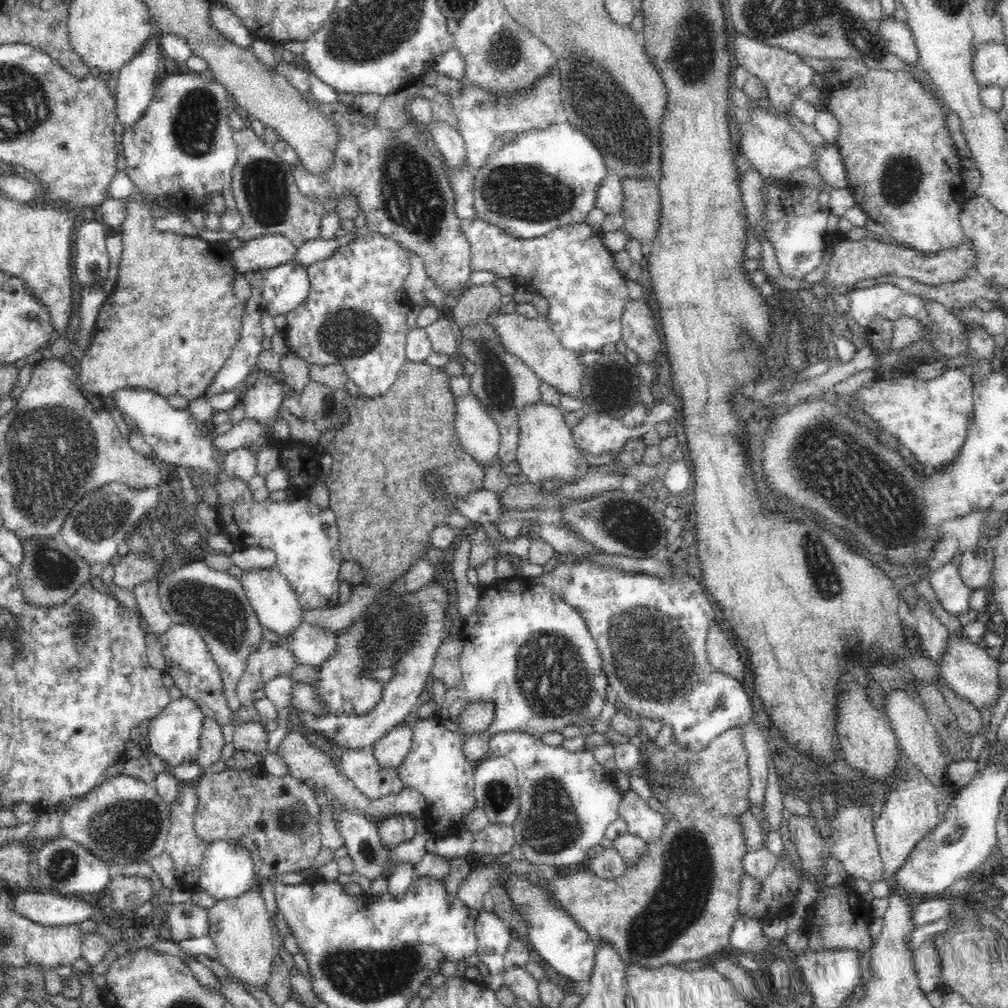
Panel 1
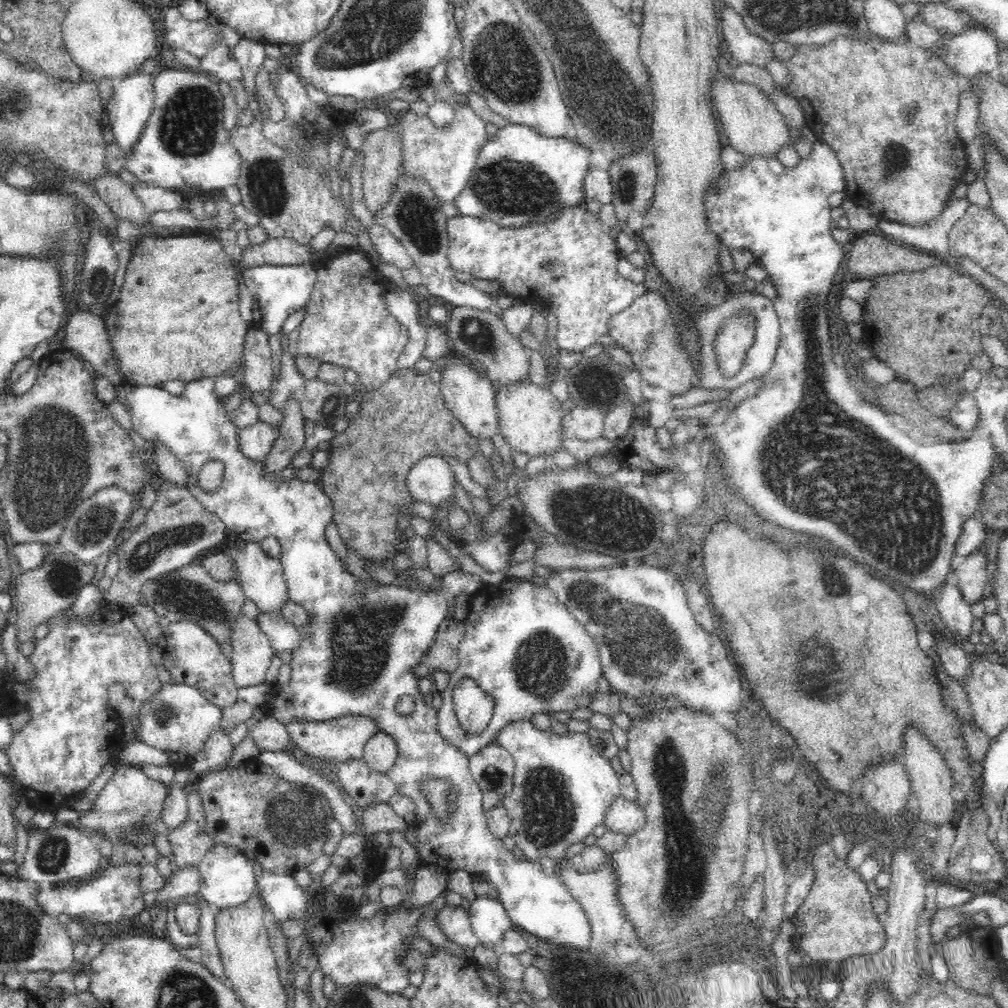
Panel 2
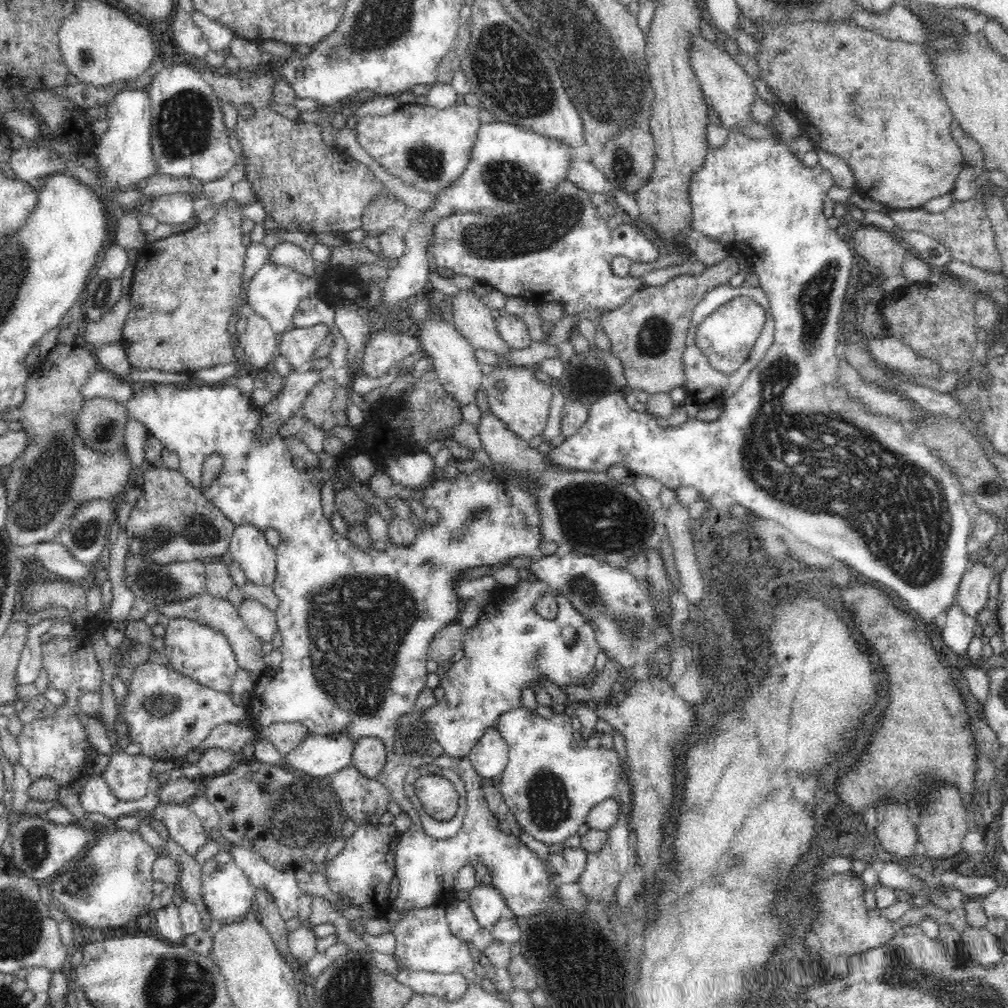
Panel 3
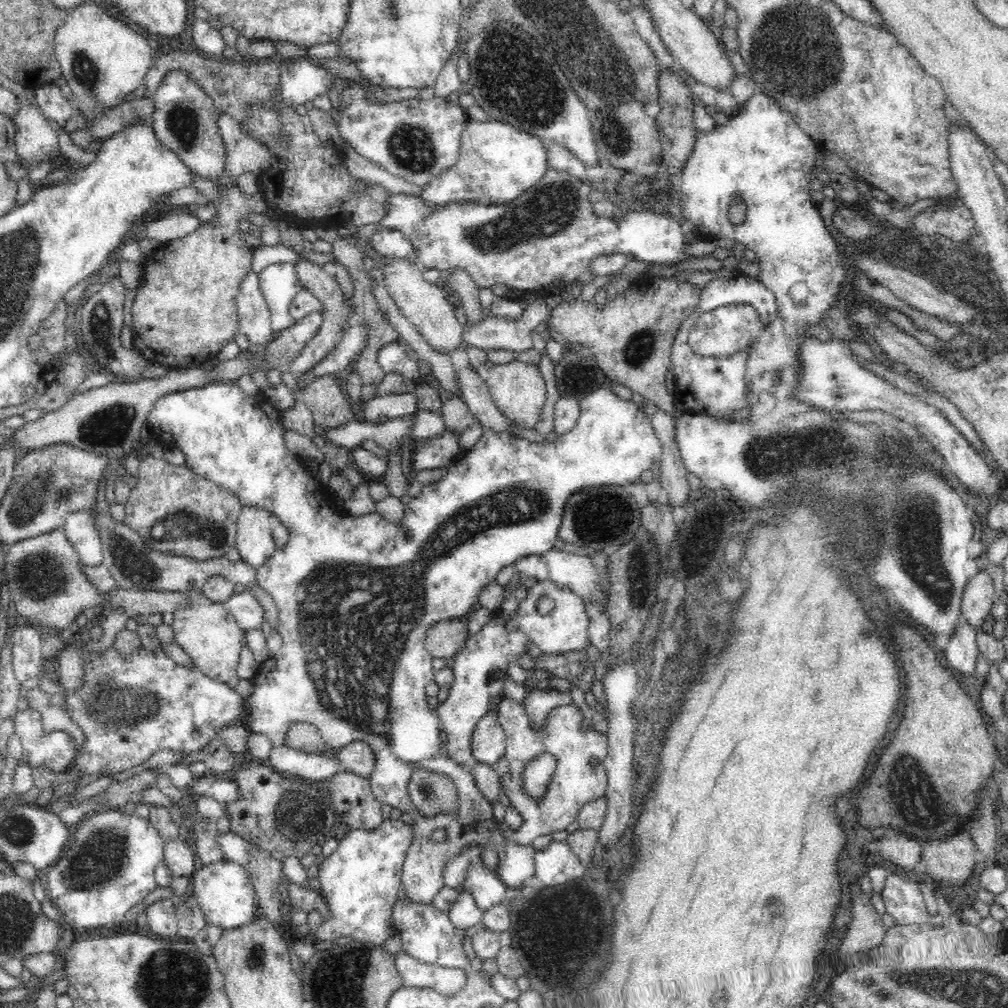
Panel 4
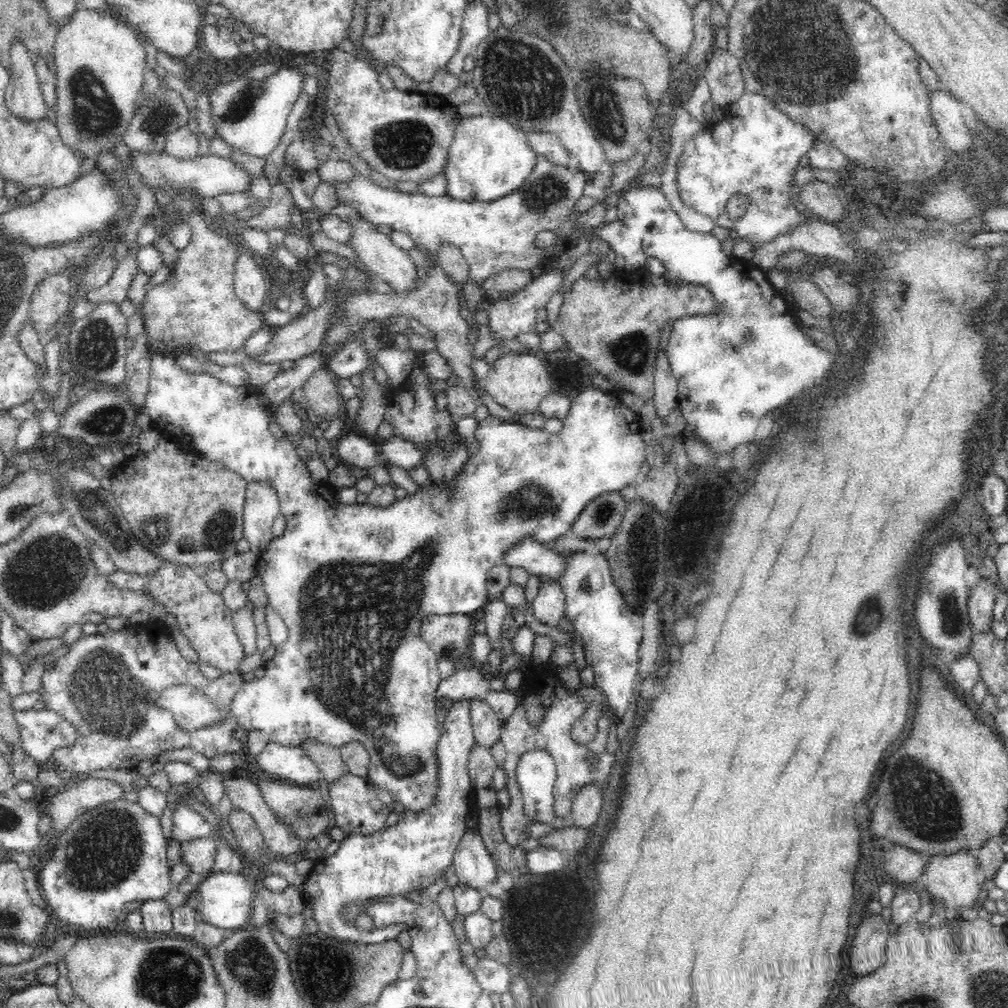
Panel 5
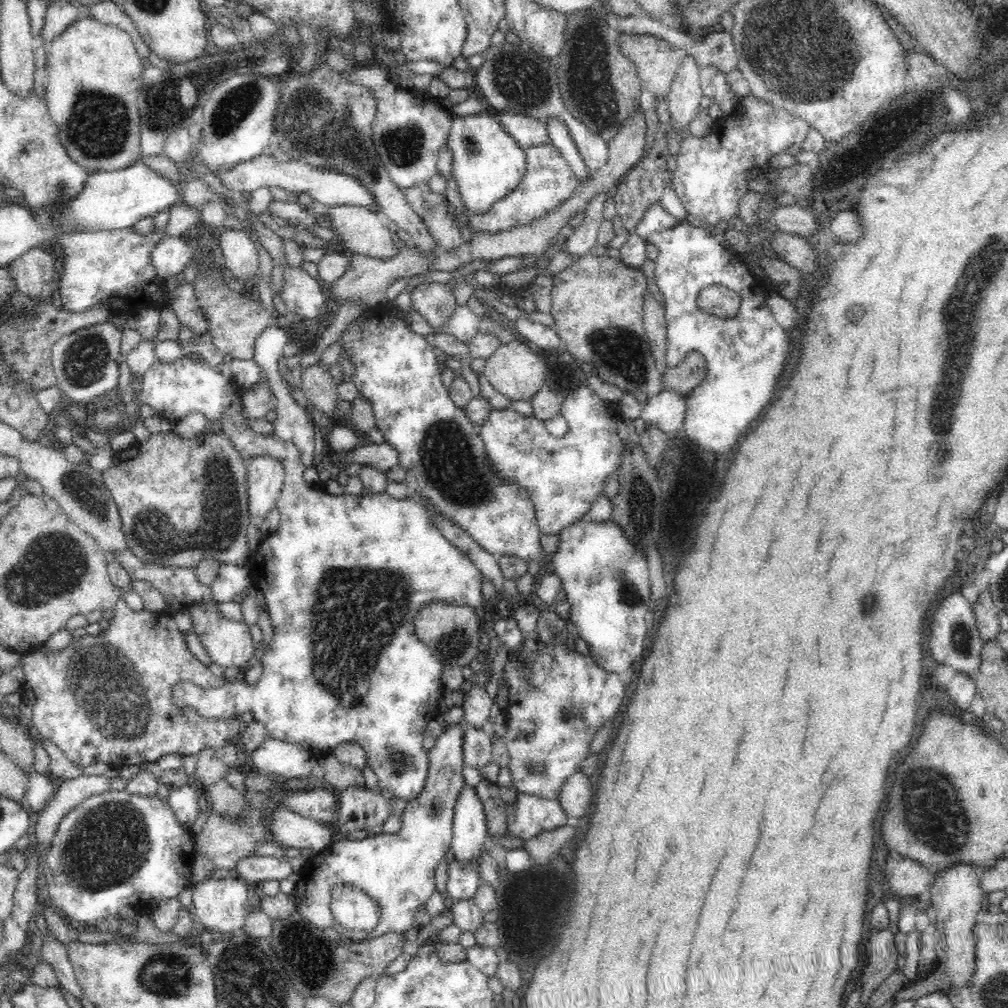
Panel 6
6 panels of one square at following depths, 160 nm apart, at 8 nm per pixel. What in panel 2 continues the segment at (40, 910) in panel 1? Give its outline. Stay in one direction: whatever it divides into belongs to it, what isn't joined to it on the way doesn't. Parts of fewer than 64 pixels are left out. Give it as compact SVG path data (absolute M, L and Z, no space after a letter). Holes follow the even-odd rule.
M124 864L124 866L110 866L100 876L93 876L86 879L86 884L78 886L62 886L52 888L50 892L40 890L39 904L44 912L52 917L66 914L71 918L94 920L94 922L116 922L130 918L145 910L142 887L139 886L139 874L142 866L136 864Z

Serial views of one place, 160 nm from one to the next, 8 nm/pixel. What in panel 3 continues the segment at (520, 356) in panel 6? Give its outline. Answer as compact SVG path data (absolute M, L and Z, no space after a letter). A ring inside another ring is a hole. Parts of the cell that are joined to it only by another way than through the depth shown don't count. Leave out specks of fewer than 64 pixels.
M495 366L486 376L485 391L491 413L496 415L508 430L527 442L541 439L550 414L548 410L552 402L552 390L550 385L538 380L531 366Z

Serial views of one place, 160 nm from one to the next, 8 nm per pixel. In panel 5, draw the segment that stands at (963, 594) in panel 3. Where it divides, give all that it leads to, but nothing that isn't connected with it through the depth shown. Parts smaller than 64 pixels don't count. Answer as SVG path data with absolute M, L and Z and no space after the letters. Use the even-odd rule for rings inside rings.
M981 577L977 585L969 592L967 609L974 635L991 632L991 624L994 620L992 610L999 591L999 585Z

